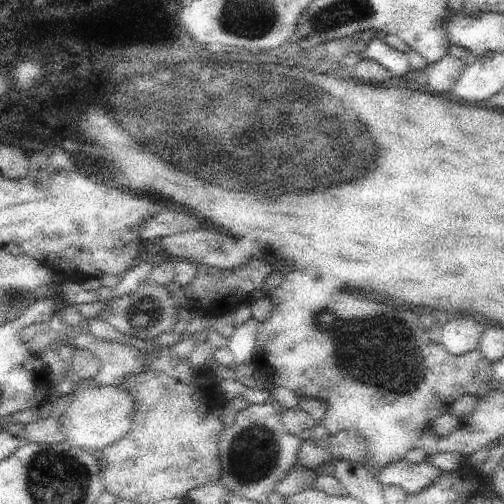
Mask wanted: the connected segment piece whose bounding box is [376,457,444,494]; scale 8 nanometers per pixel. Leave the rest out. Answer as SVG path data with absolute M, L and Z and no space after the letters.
M405 457L398 462L388 464L386 468L378 476L376 480L386 485L398 485L403 488L407 494L416 494L422 492L424 488L428 488L430 484L436 482L436 478L440 478L444 470L441 467L436 468L429 461L424 461L418 464L408 462Z

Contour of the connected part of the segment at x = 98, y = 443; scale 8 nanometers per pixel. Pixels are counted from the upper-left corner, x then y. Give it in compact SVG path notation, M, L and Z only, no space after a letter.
M77 379L72 380L74 380L72 399L57 416L62 424L62 432L66 434L68 444L82 448L86 446L96 454L101 453L104 448L130 432L136 414L136 402L128 390L119 386L98 386L98 384L83 386L79 380L78 384L75 382Z

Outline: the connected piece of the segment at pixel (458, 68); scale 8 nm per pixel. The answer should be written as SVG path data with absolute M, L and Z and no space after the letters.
M446 54L438 62L429 64L424 69L428 76L427 89L438 95L450 94L466 68L460 58Z

